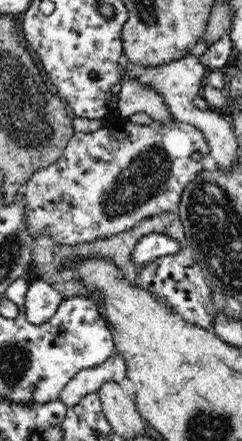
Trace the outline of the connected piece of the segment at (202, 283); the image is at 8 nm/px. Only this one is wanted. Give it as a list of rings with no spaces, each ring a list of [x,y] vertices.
[[[182,252],[156,258],[156,261],[150,261],[138,270],[136,281],[143,289],[156,295],[168,308],[179,313],[187,323],[198,325],[207,331],[210,327],[214,329],[216,307],[212,302],[212,290],[195,259],[186,257]]]

